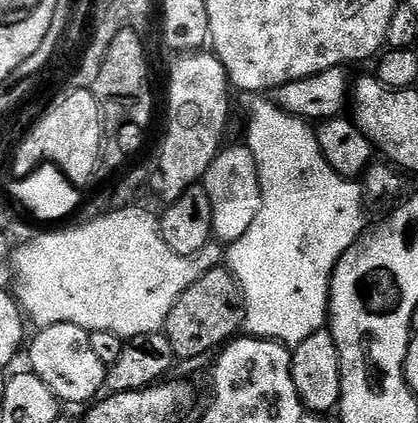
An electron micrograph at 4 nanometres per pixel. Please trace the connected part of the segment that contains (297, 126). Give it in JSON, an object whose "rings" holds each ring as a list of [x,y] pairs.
{"rings":[[[272,100],[254,102],[251,104],[250,110],[250,127],[246,130],[244,142],[245,145],[249,146],[252,156],[256,160],[258,179],[262,185],[260,212],[256,212],[256,220],[252,220],[252,224],[248,227],[248,232],[244,232],[244,236],[240,236],[240,240],[229,243],[228,249],[224,254],[224,262],[235,280],[238,281],[238,289],[242,292],[245,333],[252,338],[267,338],[269,342],[281,342],[283,346],[293,348],[300,345],[304,340],[308,340],[308,336],[312,336],[316,331],[323,329],[327,325],[330,304],[330,277],[334,274],[334,269],[340,260],[340,256],[344,256],[346,249],[366,233],[368,223],[366,223],[365,204],[367,205],[367,203],[364,201],[363,187],[357,181],[341,178],[332,168],[332,164],[328,164],[328,160],[324,160],[324,152],[320,152],[316,130],[311,123],[304,121],[303,118],[297,118],[288,112],[284,112]]]}

